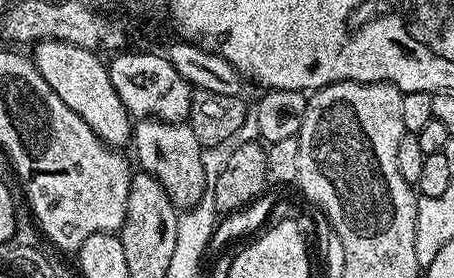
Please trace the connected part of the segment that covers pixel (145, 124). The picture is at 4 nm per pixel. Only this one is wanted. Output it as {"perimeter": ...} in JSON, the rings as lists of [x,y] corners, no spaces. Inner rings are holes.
{"perimeter":[[[143,119],[134,126],[131,147],[137,150],[136,166],[151,173],[167,189],[178,209],[194,207],[200,199],[206,198],[207,180],[203,169],[203,148],[188,122],[164,123],[161,119]]]}

